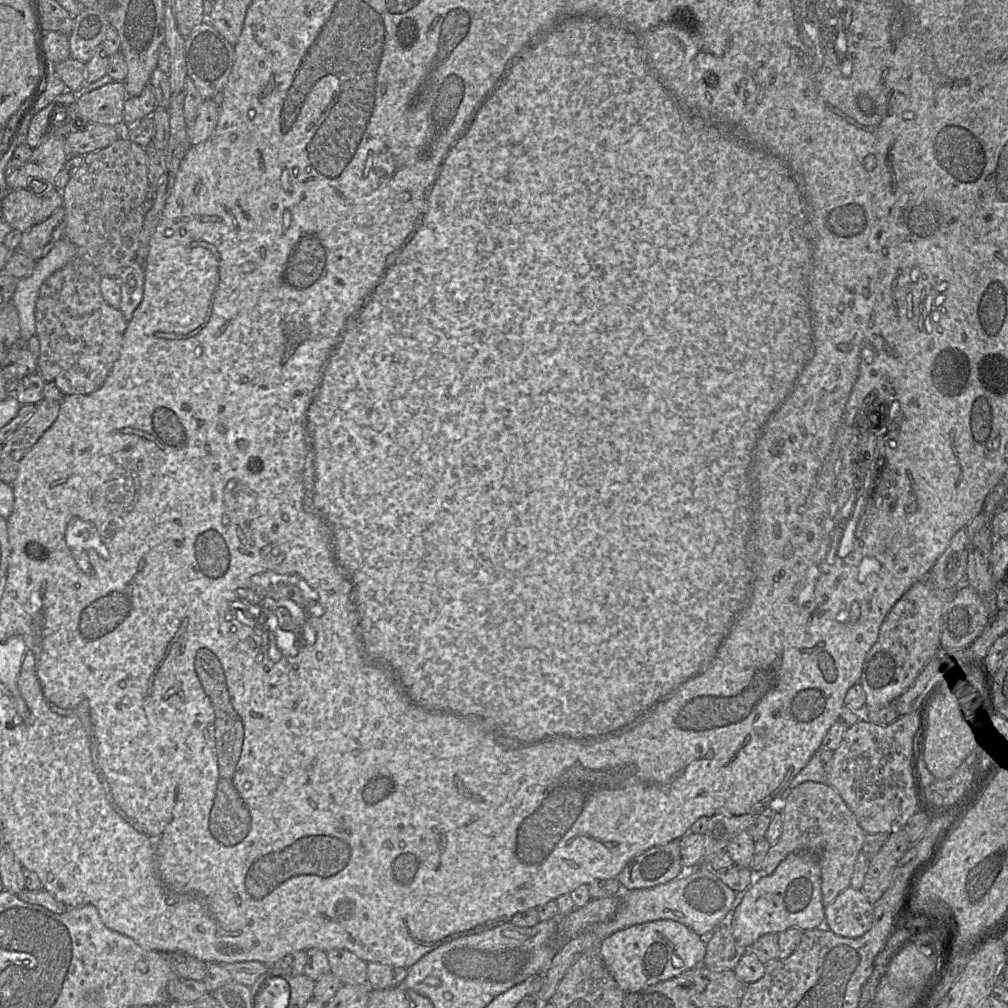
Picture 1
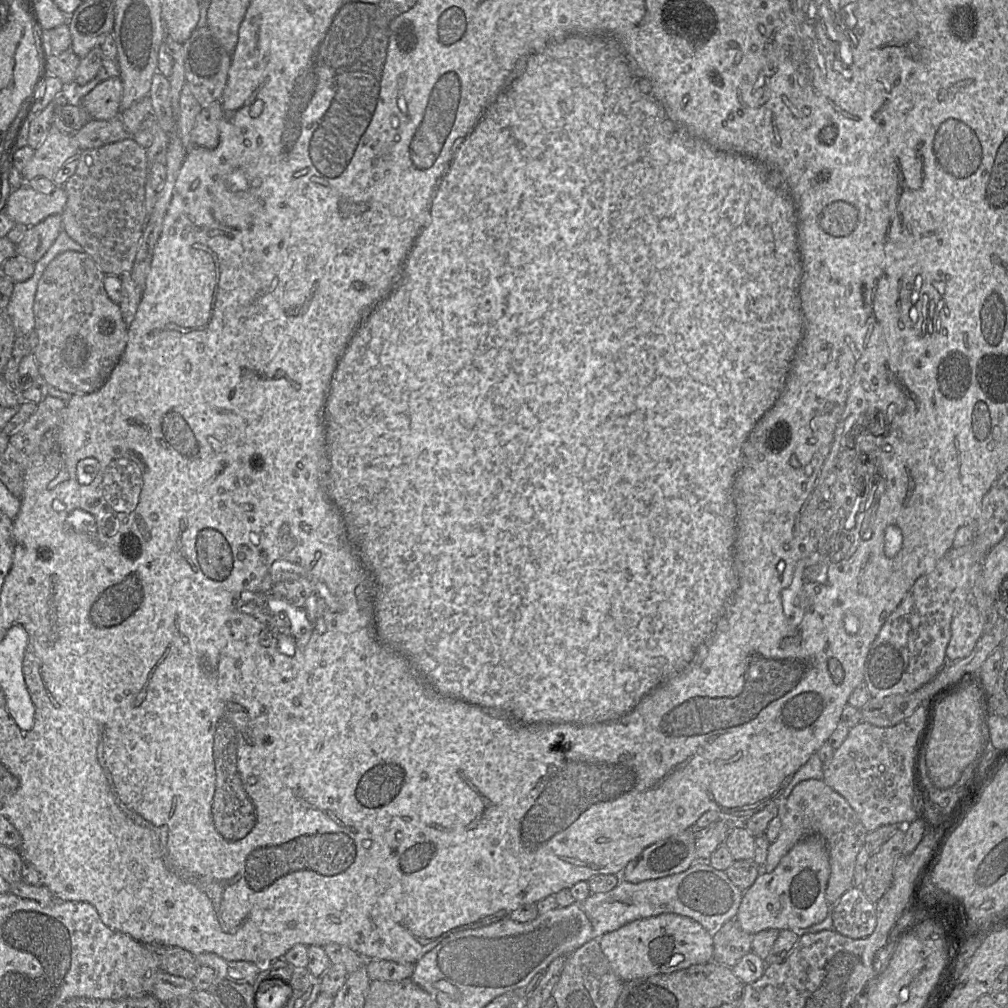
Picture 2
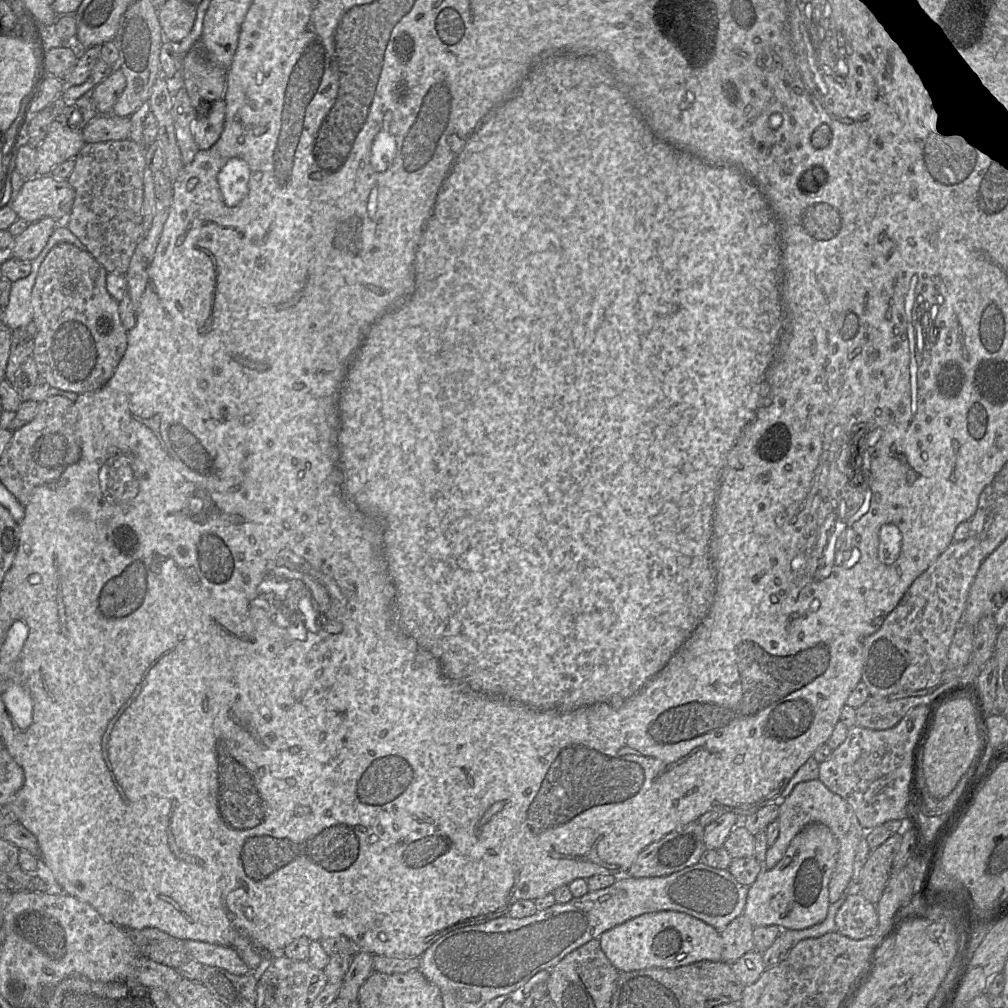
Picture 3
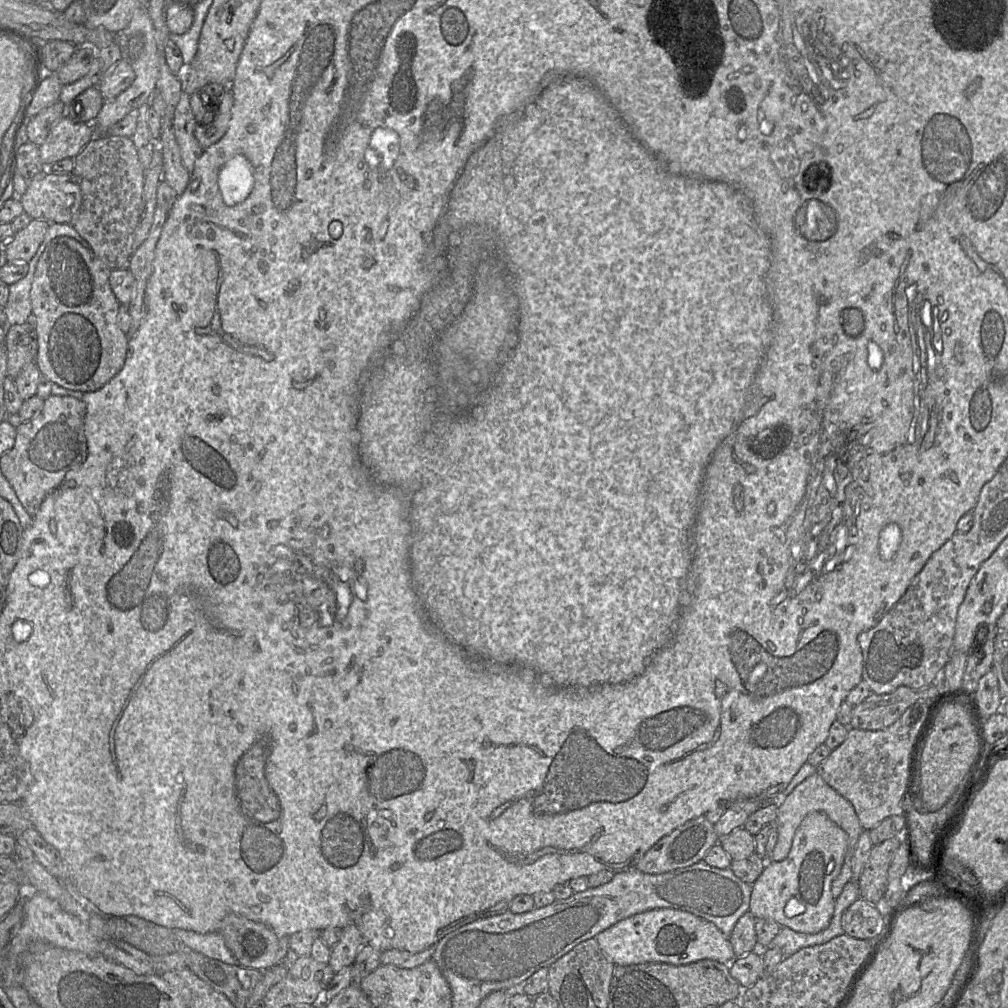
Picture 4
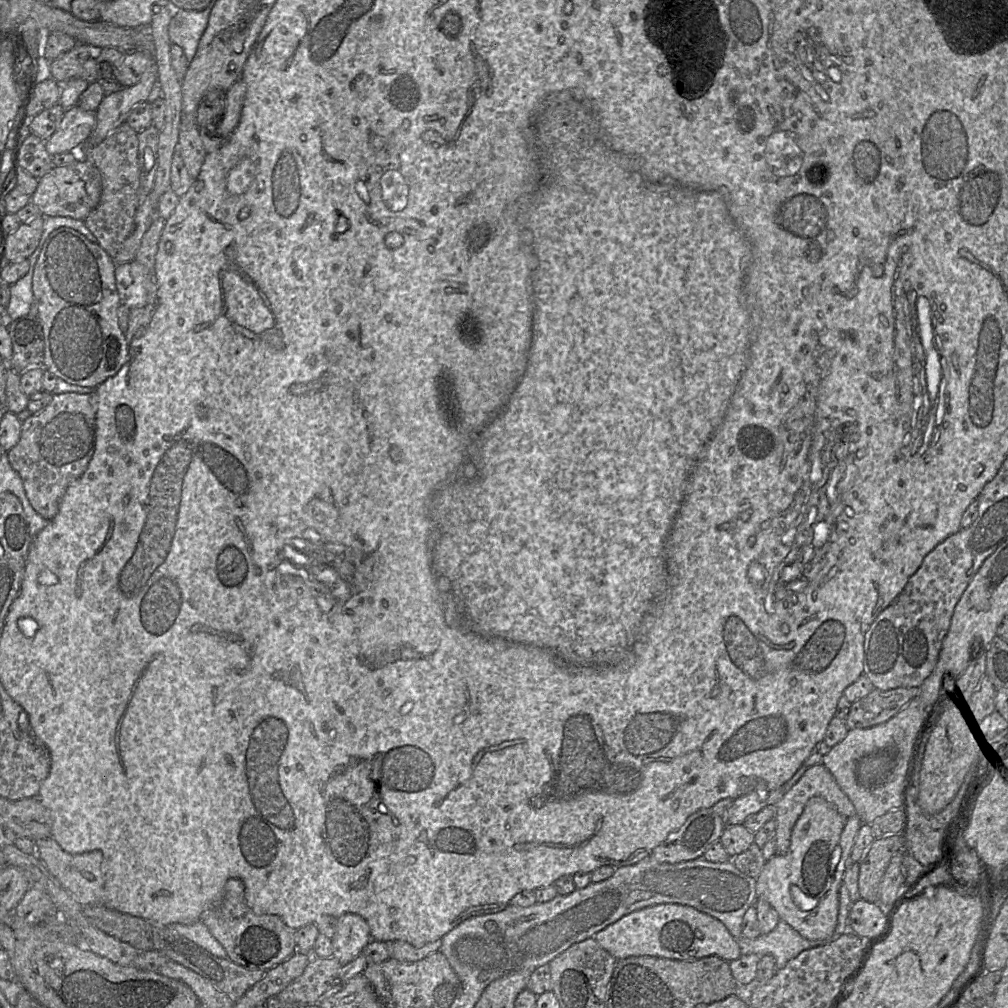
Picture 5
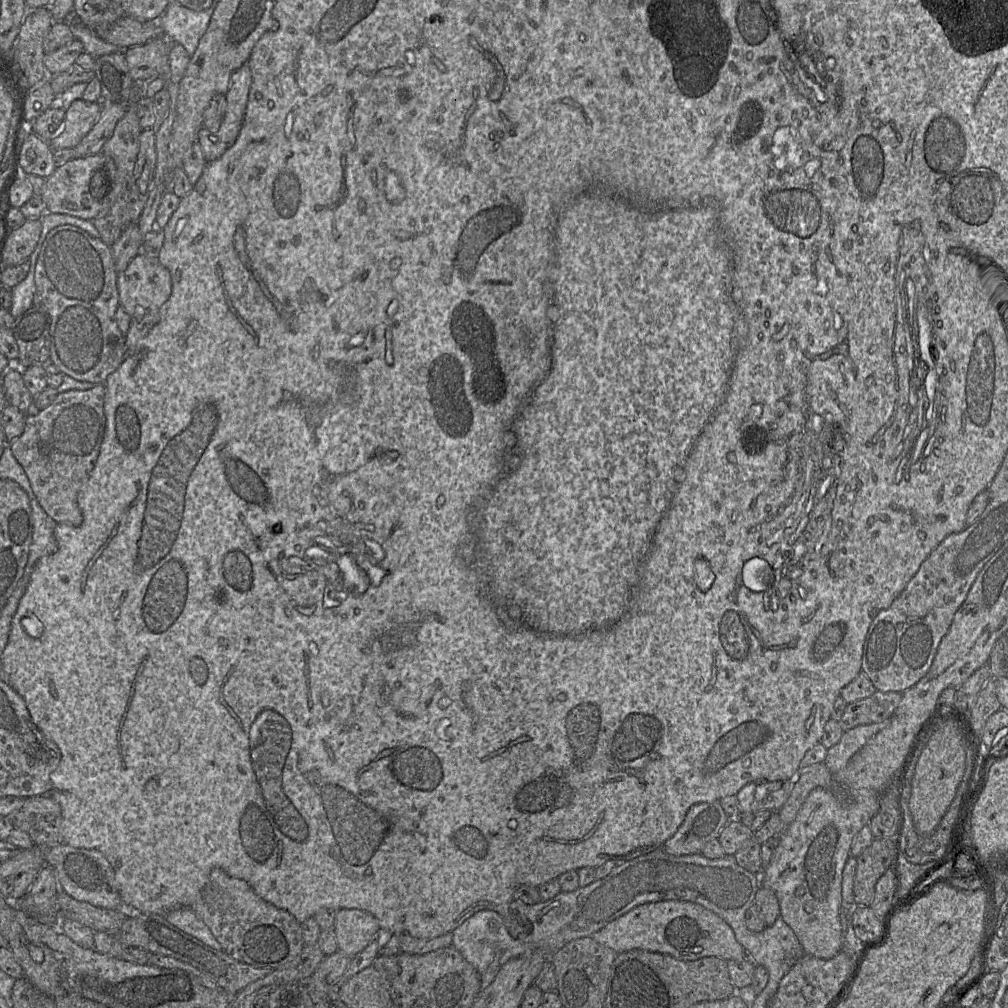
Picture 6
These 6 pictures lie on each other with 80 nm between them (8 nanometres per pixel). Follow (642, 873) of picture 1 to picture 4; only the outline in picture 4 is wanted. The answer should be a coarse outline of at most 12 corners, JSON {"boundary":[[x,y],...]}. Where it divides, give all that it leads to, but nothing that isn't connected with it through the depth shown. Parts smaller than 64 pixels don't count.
{"boundary":[[705,815],[657,841],[635,868],[661,874],[703,860],[720,837]]}

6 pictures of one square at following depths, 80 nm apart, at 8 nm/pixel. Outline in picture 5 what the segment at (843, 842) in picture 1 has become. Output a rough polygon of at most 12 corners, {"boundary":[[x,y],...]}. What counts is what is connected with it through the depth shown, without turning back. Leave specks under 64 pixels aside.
{"boundary":[[822,763],[808,767],[775,805],[777,855],[812,797],[843,816],[854,806]]}

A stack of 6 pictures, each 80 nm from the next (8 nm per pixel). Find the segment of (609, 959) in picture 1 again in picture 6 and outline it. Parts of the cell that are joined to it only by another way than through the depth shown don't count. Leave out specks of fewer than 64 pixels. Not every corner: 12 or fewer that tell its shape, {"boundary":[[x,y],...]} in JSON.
{"boundary":[[688,901],[639,905],[591,937],[617,953],[748,958]]}

